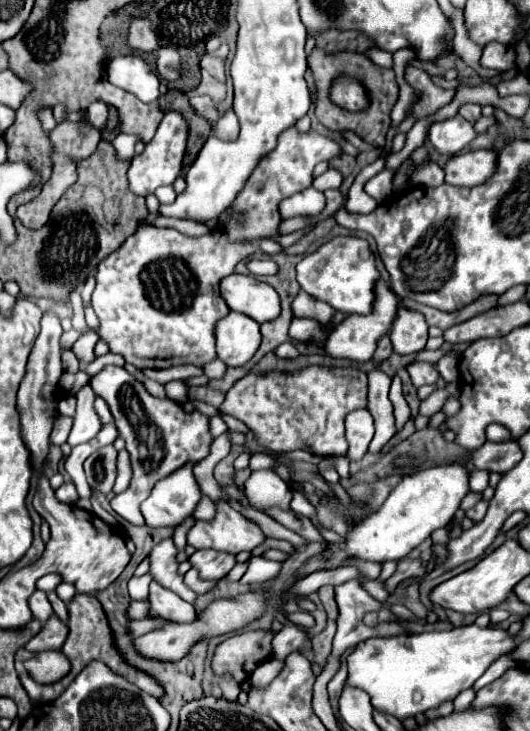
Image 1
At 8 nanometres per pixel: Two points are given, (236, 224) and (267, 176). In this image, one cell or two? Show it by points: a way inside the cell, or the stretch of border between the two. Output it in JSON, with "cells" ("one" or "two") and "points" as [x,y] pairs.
{"cells":"one","points":[[262,204]]}

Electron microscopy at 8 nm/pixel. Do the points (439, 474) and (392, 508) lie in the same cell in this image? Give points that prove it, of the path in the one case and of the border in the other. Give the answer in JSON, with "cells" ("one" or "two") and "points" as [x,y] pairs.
{"cells":"one","points":[[425,482]]}

